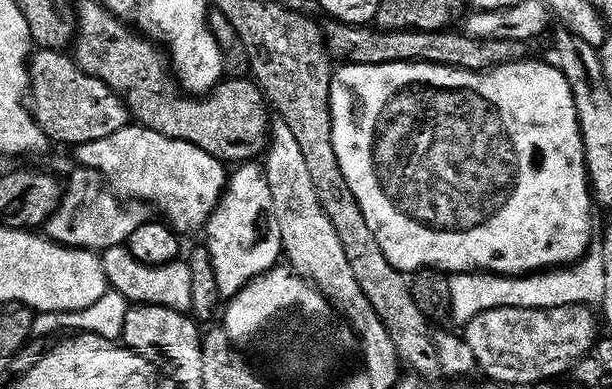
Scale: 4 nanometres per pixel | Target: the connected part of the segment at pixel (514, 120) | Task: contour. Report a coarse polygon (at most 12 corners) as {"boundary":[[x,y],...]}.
{"boundary":[[341,64],[339,168],[396,270],[585,257],[556,65]]}

